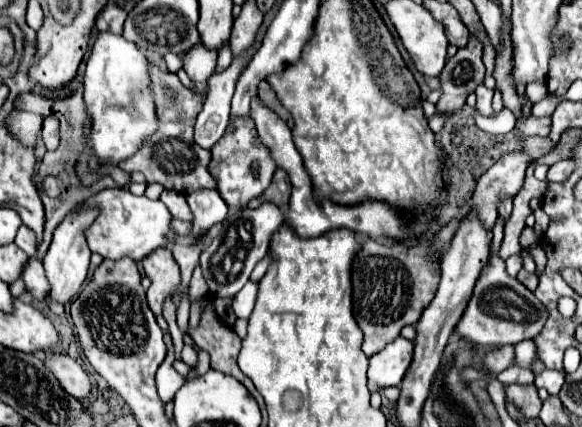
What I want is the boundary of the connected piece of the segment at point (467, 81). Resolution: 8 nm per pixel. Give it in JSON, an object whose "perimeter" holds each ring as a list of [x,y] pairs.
{"perimeter":[[[471,37],[467,47],[459,49],[455,57],[447,59],[445,69],[441,73],[443,95],[435,105],[437,113],[443,113],[447,117],[453,115],[465,105],[467,95],[483,83],[485,65],[481,61],[481,53],[481,43],[475,37]]]}

